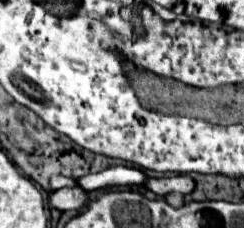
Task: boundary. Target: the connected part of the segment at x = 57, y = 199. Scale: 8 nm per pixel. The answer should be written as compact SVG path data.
M79 184L71 186L71 188L61 188L61 190L55 190L51 194L51 206L57 208L57 210L79 210L81 206L85 206L89 200L89 192L83 190Z

